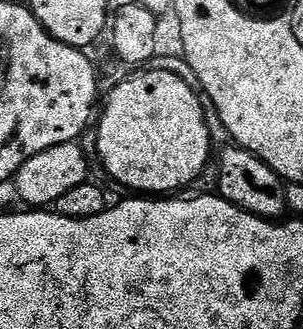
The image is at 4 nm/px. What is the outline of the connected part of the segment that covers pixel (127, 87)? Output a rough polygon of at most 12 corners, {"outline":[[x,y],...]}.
{"outline":[[169,70],[113,90],[97,154],[165,196],[211,161],[198,91]]}

